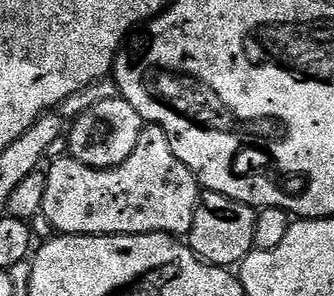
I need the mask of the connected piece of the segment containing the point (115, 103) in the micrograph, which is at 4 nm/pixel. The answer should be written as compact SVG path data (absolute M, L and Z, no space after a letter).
M123 98L98 102L71 121L66 132L67 151L91 168L116 168L134 154L134 146L138 146L138 138L142 138L145 123L138 110Z

